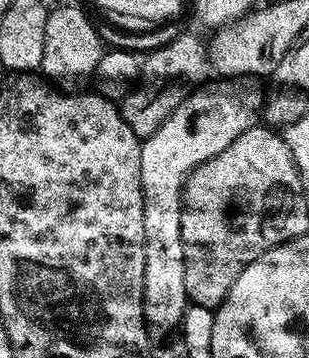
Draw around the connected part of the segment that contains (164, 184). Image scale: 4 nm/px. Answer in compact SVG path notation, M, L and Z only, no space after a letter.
M223 78L208 81L189 95L153 132L141 142L141 188L145 212L145 292L143 319L156 335L180 329L189 305L185 288L185 248L181 240L183 186L187 177L205 160L225 152L241 132L256 125L265 101L254 81Z

